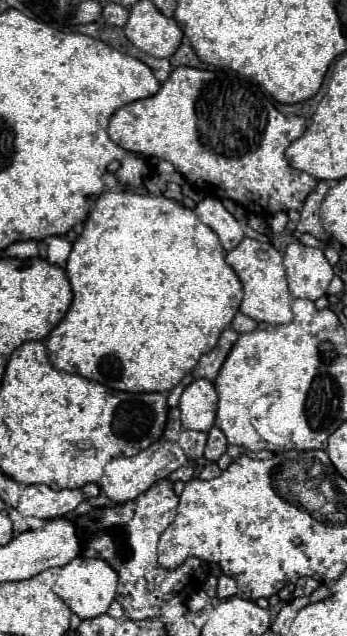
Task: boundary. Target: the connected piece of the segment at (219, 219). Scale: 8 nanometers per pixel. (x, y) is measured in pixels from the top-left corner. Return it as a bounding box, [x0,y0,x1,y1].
[195,198,243,252]

